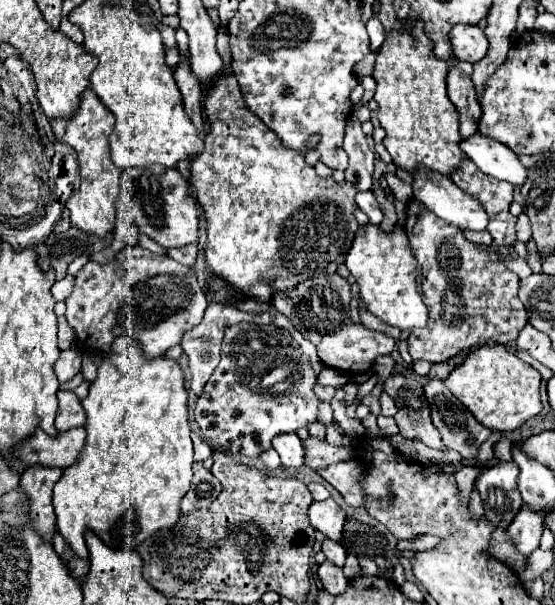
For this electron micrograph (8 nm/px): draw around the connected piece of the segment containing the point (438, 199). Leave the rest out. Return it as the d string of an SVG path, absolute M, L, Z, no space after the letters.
M418 173L418 177L414 177L412 189L414 189L414 199L424 203L434 215L444 219L446 223L458 225L462 231L468 231L468 229L470 231L484 231L486 229L488 217L480 209L478 201L474 201L474 197L466 195L460 187L456 187L450 177L434 177L434 173Z

